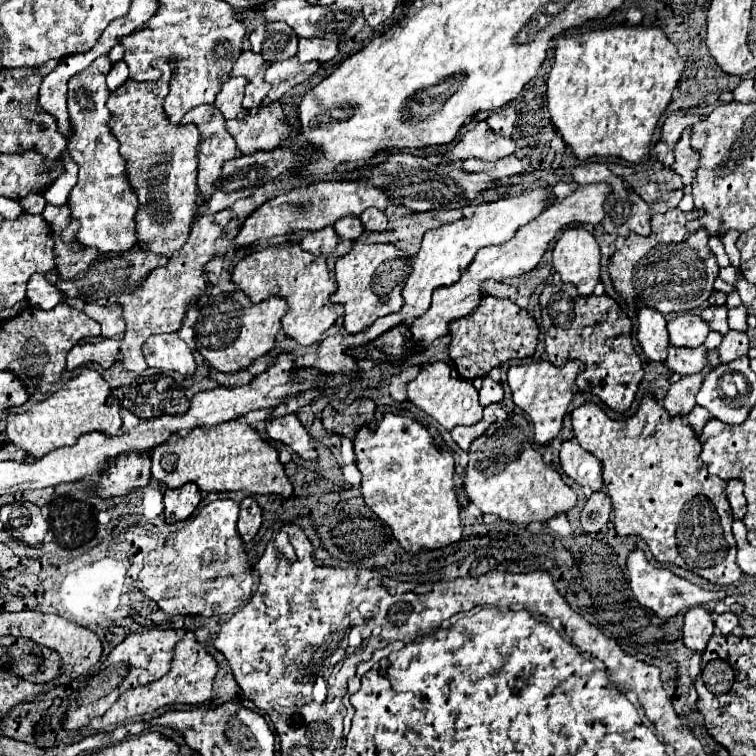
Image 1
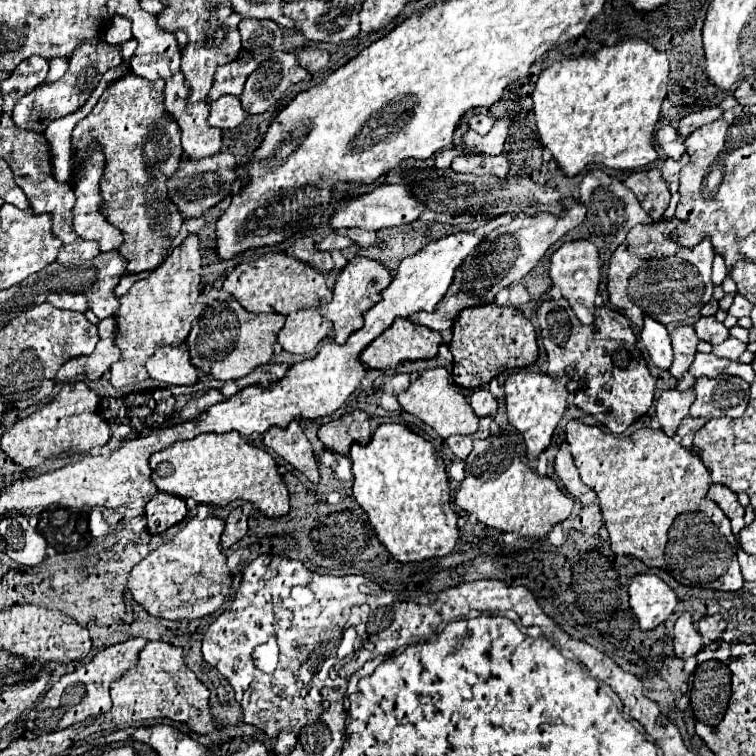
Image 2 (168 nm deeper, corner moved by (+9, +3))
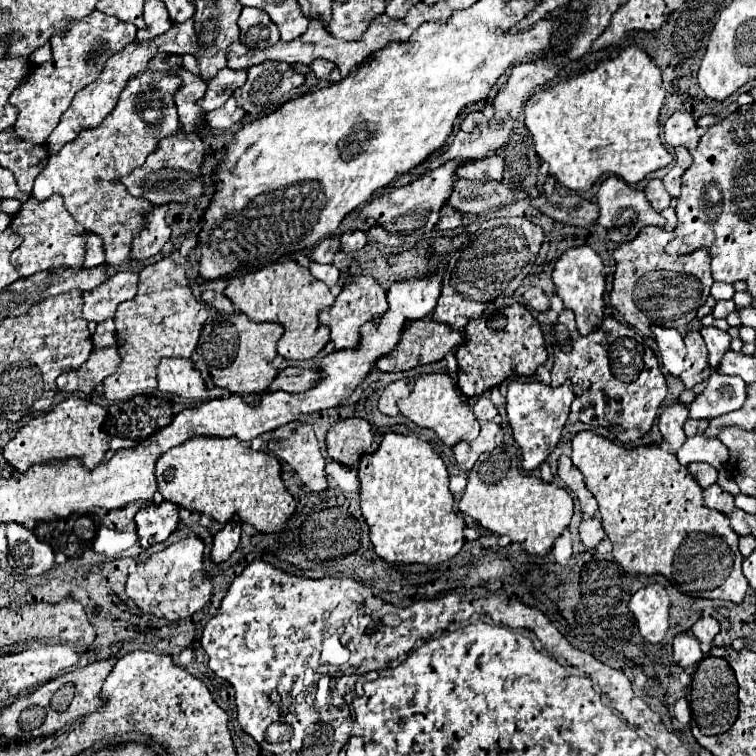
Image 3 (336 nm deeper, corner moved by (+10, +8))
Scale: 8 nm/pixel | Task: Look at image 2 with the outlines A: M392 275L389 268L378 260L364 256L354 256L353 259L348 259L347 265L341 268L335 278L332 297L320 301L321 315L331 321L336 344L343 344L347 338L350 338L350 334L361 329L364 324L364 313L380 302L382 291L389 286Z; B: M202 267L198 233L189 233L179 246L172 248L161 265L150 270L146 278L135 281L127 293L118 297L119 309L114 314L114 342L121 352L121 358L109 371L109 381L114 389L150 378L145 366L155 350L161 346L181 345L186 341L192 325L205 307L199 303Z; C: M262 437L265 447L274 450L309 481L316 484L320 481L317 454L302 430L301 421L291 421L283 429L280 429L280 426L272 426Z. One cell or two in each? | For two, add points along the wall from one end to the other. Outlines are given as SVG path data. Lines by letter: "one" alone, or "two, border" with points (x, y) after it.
A: one
B: one
C: one

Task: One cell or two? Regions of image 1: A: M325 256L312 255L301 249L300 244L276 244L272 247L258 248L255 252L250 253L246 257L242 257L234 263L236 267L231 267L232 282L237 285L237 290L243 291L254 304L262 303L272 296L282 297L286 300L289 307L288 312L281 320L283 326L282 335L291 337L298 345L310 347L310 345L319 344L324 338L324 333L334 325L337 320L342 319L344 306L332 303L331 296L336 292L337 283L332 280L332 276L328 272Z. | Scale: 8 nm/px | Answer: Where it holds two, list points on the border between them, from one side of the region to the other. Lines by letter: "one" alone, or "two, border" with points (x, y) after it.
A: one

